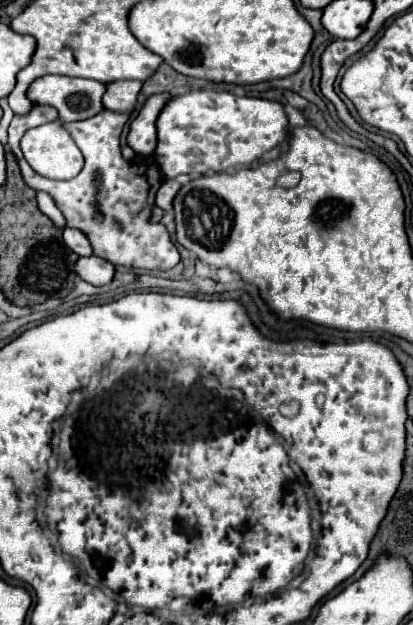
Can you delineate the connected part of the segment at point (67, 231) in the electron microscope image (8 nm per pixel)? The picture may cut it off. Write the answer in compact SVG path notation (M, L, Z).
M65 227L63 229L63 239L65 239L65 245L75 251L77 255L93 255L93 249L91 249L91 243L87 241L87 237L79 231L79 229L73 229L73 227Z

